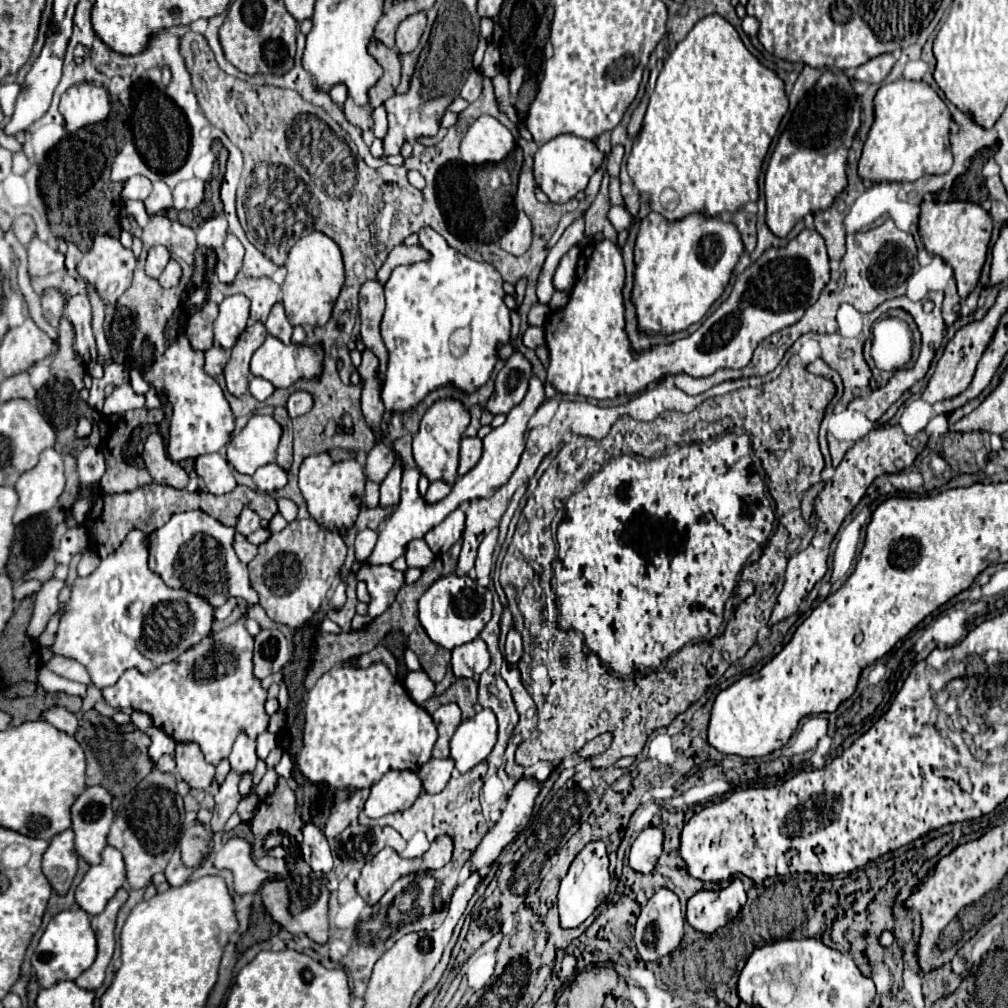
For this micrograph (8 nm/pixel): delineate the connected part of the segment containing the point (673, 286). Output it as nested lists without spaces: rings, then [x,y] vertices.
[[[650,212],[640,222],[640,232],[634,246],[634,290],[632,298],[638,312],[640,328],[648,334],[672,334],[688,328],[690,324],[704,318],[708,308],[722,296],[724,288],[730,282],[732,270],[738,258],[744,252],[740,234],[736,234],[736,226],[722,218],[706,218],[702,214],[690,214],[684,220],[670,222],[658,212]]]

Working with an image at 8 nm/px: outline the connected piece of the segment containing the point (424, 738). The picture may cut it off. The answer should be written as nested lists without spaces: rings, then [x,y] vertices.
[[[374,662],[368,668],[332,668],[308,692],[304,748],[298,754],[298,768],[314,784],[326,782],[332,788],[370,788],[388,770],[420,770],[420,766],[432,758],[436,738],[432,716],[408,696],[402,682],[390,674],[384,662]]]

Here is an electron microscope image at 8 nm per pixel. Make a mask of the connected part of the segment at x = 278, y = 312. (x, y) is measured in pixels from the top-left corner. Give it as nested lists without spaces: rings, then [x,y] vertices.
[[[276,302],[276,304],[272,306],[270,316],[268,316],[268,320],[266,320],[266,330],[268,330],[272,336],[280,338],[282,342],[290,342],[292,324],[288,322],[288,318],[286,318],[286,314],[284,314],[282,302]]]

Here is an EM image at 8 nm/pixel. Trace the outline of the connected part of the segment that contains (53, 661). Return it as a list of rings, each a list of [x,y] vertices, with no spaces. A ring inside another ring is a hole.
[[[52,656],[52,658],[46,662],[46,666],[48,666],[52,672],[56,672],[56,674],[68,678],[68,680],[82,682],[82,684],[90,686],[90,676],[88,676],[88,672],[86,672],[84,666],[80,666],[76,660],[60,658],[60,656]]]

